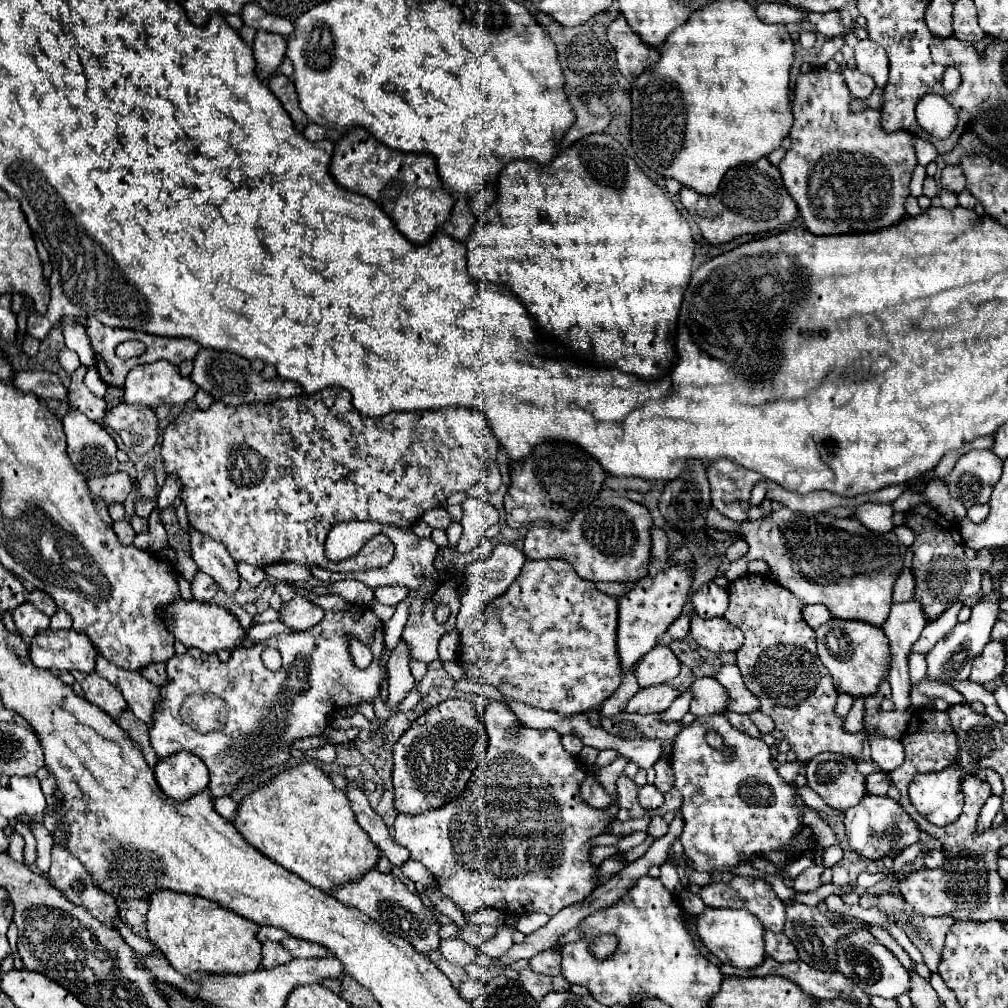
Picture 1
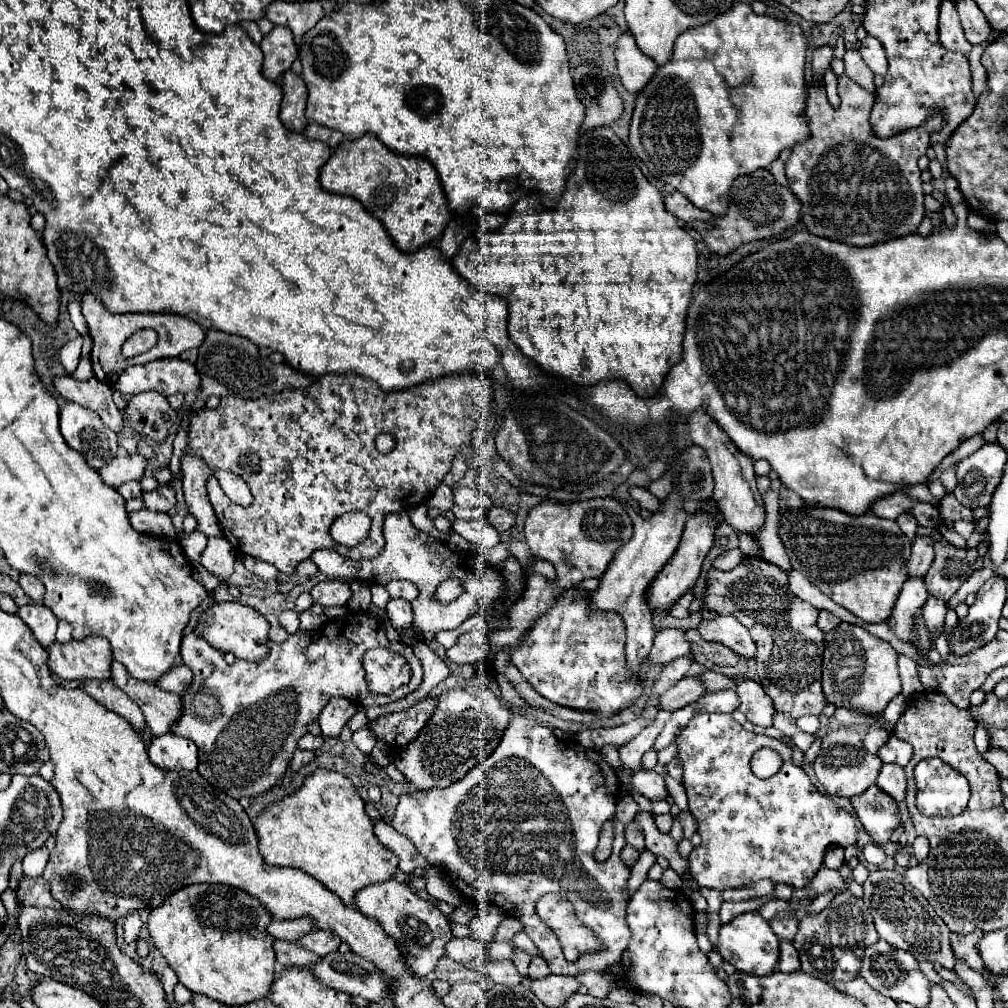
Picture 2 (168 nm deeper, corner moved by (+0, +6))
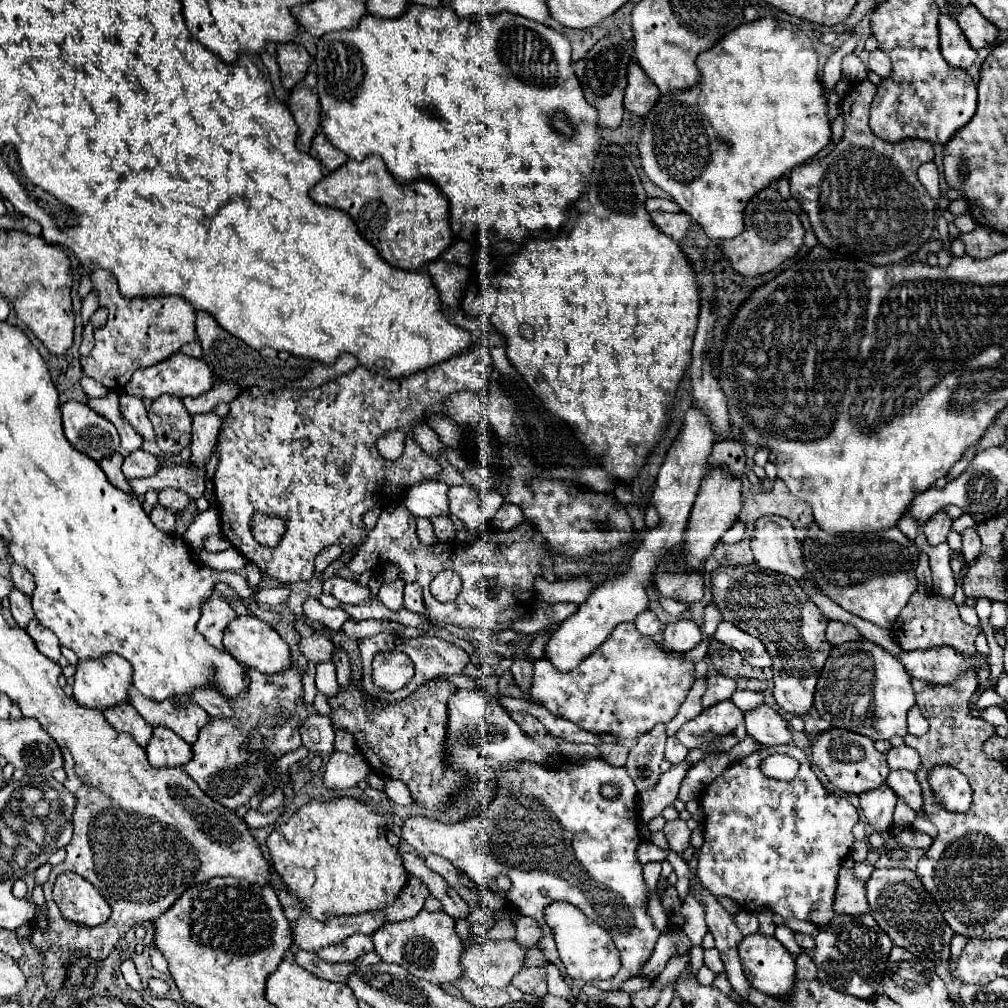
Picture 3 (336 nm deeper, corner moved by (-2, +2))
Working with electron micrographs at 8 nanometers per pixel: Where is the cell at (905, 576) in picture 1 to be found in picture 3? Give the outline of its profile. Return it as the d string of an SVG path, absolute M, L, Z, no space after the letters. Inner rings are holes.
M939 510L937 514L933 514L933 518L927 520L927 526L923 528L931 546L937 546L937 544L945 542L949 530L951 530L951 518L945 510Z

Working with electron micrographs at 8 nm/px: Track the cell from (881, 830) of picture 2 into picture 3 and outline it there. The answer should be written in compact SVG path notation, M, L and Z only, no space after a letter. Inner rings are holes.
M885 784L875 790L859 794L859 804L863 808L863 814L877 832L885 832L891 826L895 802L897 802L895 792Z

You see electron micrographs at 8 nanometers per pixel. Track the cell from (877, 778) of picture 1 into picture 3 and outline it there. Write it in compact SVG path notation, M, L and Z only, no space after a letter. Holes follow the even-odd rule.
M895 770L887 778L887 786L895 790L897 796L901 796L915 812L923 810L923 796L921 796L921 786L915 778L913 772L907 770Z

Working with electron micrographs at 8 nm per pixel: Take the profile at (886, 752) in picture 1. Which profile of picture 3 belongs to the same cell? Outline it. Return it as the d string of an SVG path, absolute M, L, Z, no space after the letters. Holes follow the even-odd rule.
M899 746L899 748L891 748L887 752L887 762L889 762L891 770L917 772L921 758L919 758L919 754L911 746Z

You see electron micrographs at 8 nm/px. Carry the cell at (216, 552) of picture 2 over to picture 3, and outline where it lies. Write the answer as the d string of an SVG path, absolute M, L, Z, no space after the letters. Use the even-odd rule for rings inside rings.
M215 534L215 536L207 536L203 540L203 548L207 552L223 552L223 550L231 548L231 544L227 542L227 538L223 538L223 534Z

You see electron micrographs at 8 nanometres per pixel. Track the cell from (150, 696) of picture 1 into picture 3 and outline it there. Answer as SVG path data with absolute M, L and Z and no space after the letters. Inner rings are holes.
M135 686L131 688L129 696L131 696L129 704L131 704L151 726L171 728L177 736L181 736L181 738L183 738L187 744L191 744L191 746L195 744L199 730L211 720L211 718L205 714L205 710L203 710L201 706L197 706L197 704L195 704L191 698L187 698L187 696L171 696L171 698L167 698L167 700L163 700L163 702L155 702L155 700L139 694L139 690L135 690Z

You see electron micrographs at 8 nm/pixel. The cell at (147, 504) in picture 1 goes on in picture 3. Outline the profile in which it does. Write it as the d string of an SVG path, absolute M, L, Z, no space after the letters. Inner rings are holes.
M167 488L167 490L161 490L159 492L159 504L163 504L167 510L173 510L173 512L181 512L181 510L185 510L187 508L187 504L189 504L189 496L187 494L183 494L181 490L171 490L171 488Z

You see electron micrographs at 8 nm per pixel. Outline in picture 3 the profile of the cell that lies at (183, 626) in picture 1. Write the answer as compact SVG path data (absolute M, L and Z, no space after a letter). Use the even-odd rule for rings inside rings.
M239 616L235 618L227 628L225 628L225 636L223 636L223 646L225 650L237 658L239 664L259 670L263 674L277 674L285 668L291 666L291 650L287 646L287 642L263 620L259 620L257 616Z

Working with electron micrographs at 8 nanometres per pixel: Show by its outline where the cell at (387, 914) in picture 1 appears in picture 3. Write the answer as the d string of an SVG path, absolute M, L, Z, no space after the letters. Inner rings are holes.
M421 910L415 918L393 922L381 926L373 936L375 952L383 962L399 964L415 978L427 980L431 984L453 984L463 976L463 968L459 966L459 958L465 950L461 938L455 934L455 920L445 912L427 912Z

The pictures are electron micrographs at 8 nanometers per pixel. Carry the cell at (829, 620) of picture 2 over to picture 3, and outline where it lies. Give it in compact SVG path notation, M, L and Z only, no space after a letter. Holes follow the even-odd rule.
M829 622L827 626L827 640L833 644L833 646L839 646L839 644L845 644L845 642L855 642L855 640L861 640L861 632L851 626L851 624L843 624L843 622Z

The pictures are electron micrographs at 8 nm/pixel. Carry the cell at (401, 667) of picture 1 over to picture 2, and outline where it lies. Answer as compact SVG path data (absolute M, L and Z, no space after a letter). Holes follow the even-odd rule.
M391 598L387 604L387 618L391 620L391 626L399 632L399 642L403 646L413 646L413 638L405 634L405 630L413 624L413 612L411 612L411 602L401 600L401 598Z

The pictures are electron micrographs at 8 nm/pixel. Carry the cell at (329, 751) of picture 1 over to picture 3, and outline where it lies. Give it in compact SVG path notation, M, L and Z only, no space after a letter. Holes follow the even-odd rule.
M277 808L277 810L275 810L275 812L271 812L271 814L261 814L259 810L247 810L247 814L243 816L243 820L247 822L249 830L255 830L255 828L271 826L271 824L279 818L279 814L281 814L281 812L283 812L281 808Z

